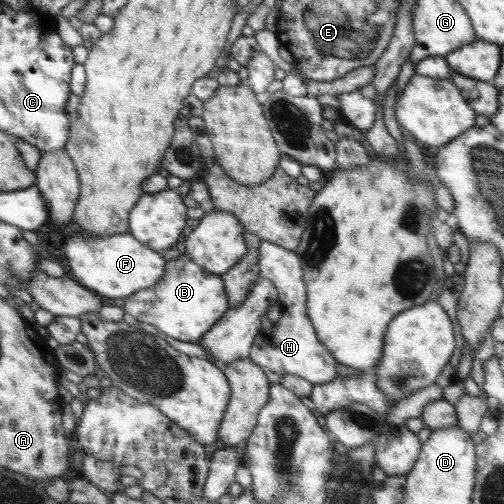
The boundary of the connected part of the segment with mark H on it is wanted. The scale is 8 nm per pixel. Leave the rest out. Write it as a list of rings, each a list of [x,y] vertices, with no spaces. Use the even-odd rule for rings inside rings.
[[[262,241],[258,270],[260,277],[269,279],[276,287],[282,314],[279,320],[273,323],[274,328],[270,334],[258,332],[249,350],[250,359],[264,369],[269,385],[279,383],[285,374],[302,376],[313,385],[334,380],[338,376],[336,360],[316,336],[317,330],[306,314],[306,283],[296,252]]]

